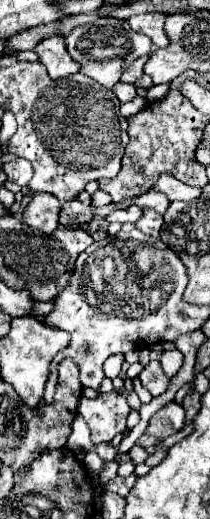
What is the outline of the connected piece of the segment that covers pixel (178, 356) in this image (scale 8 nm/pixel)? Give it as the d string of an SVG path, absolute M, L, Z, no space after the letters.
M179 350L164 351L160 358L164 373L171 379L183 364L183 355Z

